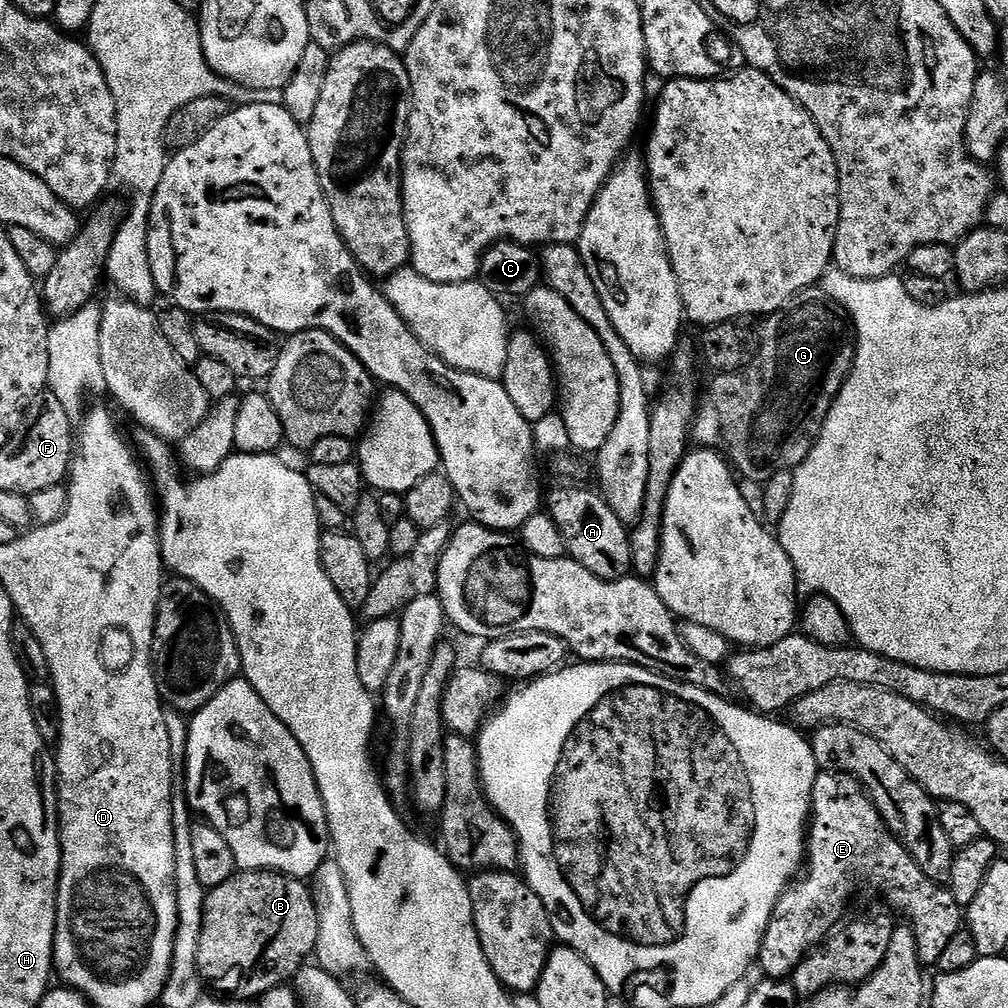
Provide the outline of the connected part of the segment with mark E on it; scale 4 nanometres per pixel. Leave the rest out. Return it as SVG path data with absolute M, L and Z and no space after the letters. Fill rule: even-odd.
M819 771L814 778L812 810L806 833L806 867L798 882L793 883L780 897L766 926L766 934L762 938L758 957L758 968L764 971L763 975L770 980L788 980L797 966L808 957L808 953L820 947L837 931L838 925L845 919L844 911L847 910L848 903L851 902L859 884L872 892L880 892L884 888L884 896L888 899L889 906L912 916L908 918L916 934L921 965L939 965L942 950L946 950L950 938L954 938L954 934L962 930L961 904L954 902L954 894L943 883L922 874L918 862L914 862L906 846L896 839L893 832L888 829L888 825L884 823L880 811L868 797L858 777L846 775L845 772Z

